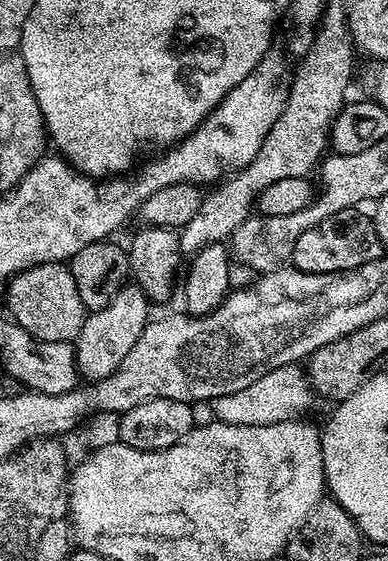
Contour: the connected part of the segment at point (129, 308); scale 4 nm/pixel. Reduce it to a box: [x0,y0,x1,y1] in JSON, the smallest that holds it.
[76,284,152,384]

